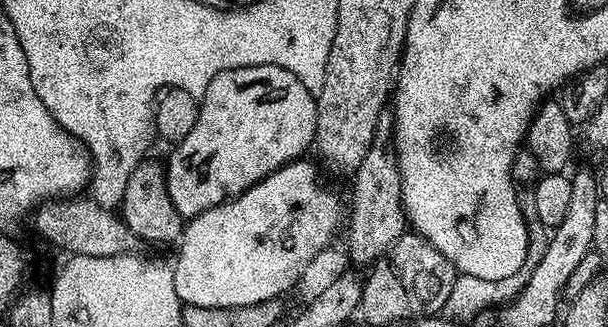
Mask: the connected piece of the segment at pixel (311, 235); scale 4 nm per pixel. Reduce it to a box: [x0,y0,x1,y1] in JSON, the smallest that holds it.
[174,160,344,308]

